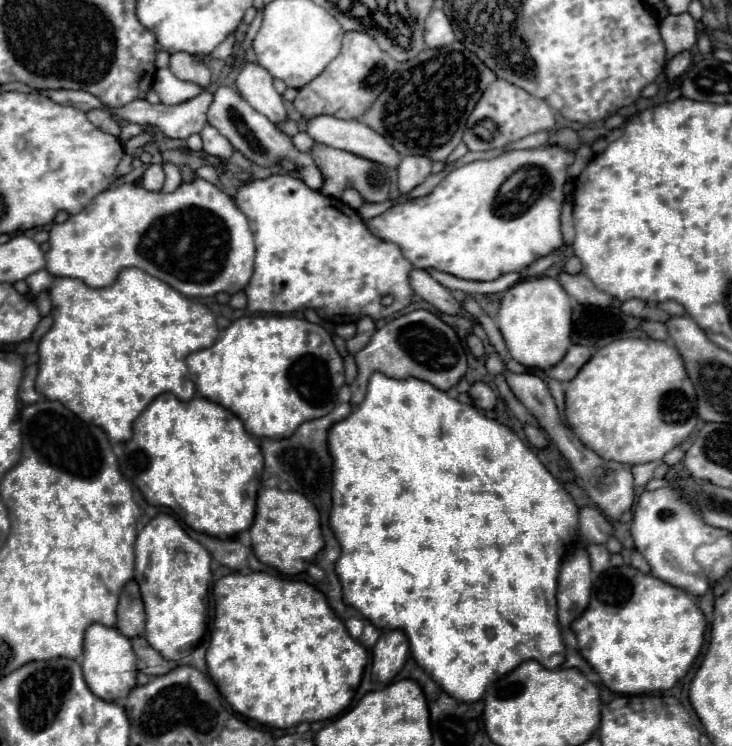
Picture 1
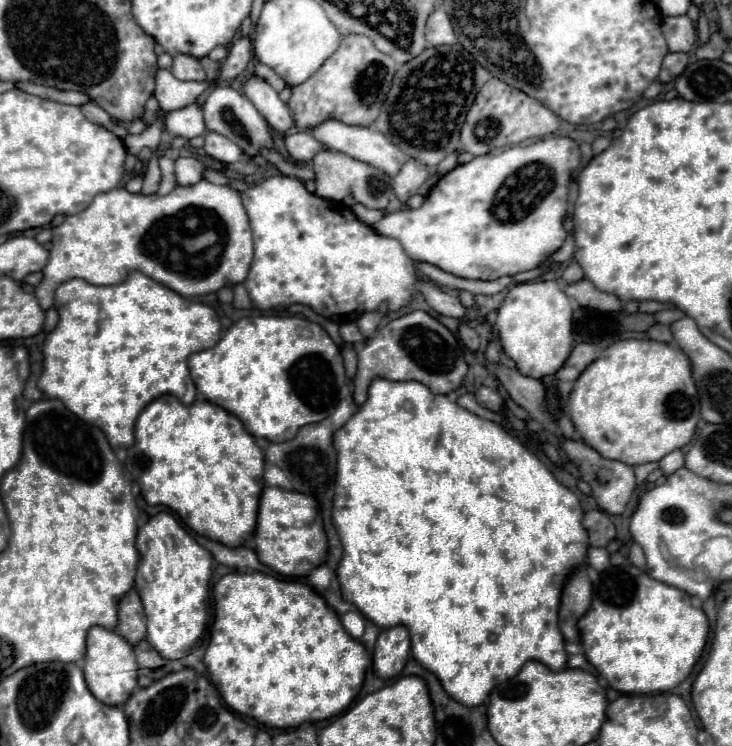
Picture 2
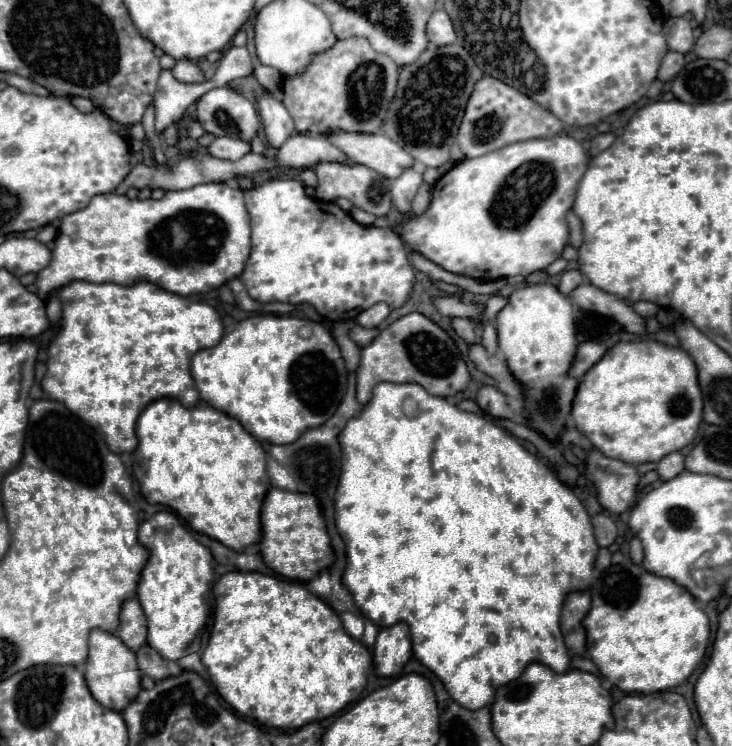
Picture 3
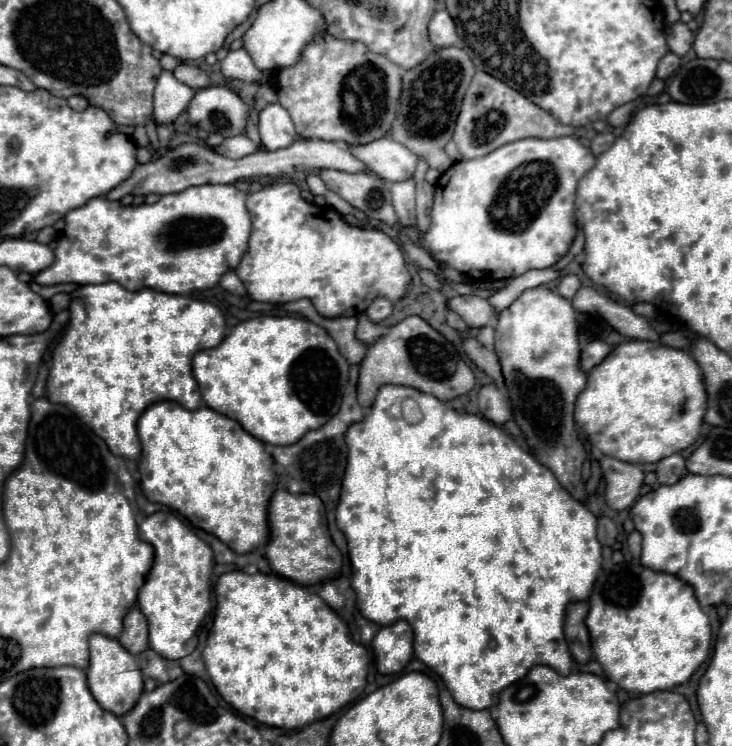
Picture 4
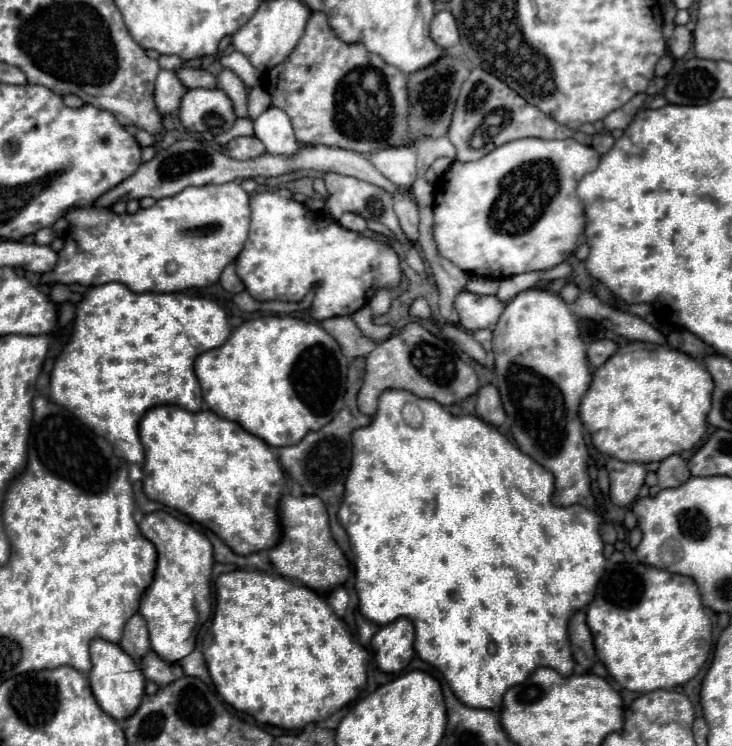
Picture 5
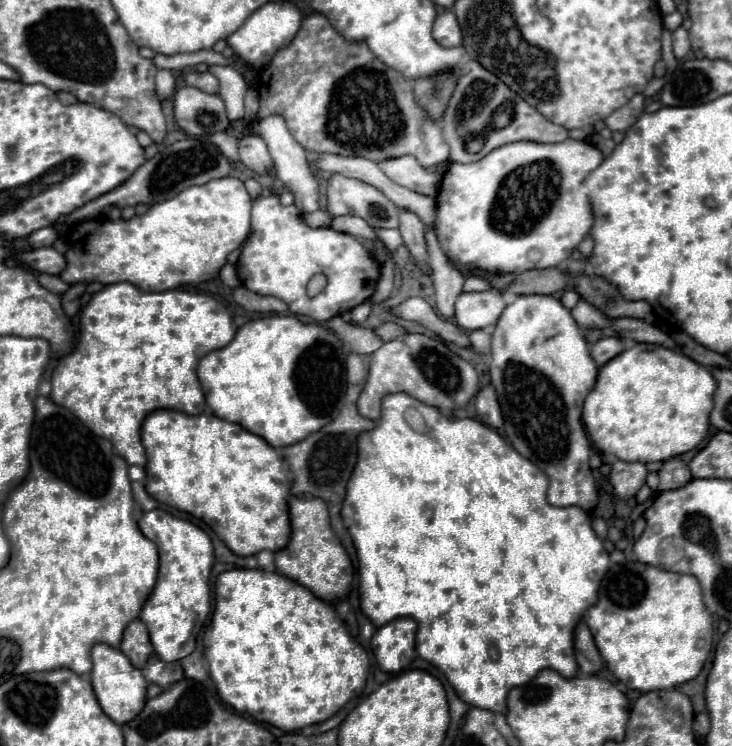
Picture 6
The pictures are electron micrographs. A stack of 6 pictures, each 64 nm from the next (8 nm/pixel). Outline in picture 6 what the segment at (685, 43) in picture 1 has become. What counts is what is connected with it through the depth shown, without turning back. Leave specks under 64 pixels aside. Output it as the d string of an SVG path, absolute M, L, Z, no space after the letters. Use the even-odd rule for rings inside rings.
M678 28L674 34L672 34L672 42L674 42L674 56L680 60L688 54L690 50L690 40L688 40L688 32L684 28Z

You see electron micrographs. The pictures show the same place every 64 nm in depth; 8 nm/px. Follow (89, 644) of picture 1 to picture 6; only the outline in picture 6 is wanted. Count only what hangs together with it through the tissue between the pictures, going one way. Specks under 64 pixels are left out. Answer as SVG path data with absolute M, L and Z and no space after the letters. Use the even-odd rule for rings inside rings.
M96 644L92 648L92 686L96 692L96 698L100 702L100 706L104 708L104 712L116 722L116 724L126 724L130 720L134 720L144 704L146 704L146 686L148 682L144 680L142 672L138 668L134 668L130 664L130 660L118 650L112 648L108 644Z

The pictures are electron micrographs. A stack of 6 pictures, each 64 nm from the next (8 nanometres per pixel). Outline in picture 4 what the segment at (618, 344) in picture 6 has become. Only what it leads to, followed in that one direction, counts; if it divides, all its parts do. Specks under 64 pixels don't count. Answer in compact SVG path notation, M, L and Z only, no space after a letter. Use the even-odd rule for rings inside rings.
M602 340L590 342L590 344L582 350L582 368L584 368L586 372L592 370L594 366L598 366L598 364L610 354L610 350L612 350L612 346L606 344L606 342L602 342Z

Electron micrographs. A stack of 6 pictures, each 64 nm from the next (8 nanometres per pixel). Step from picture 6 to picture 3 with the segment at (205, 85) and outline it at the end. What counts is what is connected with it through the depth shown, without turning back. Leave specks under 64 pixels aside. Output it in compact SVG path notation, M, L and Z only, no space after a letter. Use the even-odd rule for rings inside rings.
M178 60L176 66L172 68L172 74L180 82L204 82L202 70L190 60Z

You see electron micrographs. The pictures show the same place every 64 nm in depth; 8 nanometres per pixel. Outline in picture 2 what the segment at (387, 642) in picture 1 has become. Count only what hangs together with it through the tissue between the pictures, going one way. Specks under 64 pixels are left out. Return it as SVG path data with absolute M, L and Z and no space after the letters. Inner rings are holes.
M394 626L380 632L373 652L376 674L384 680L394 678L402 672L410 656L410 636L406 626Z

